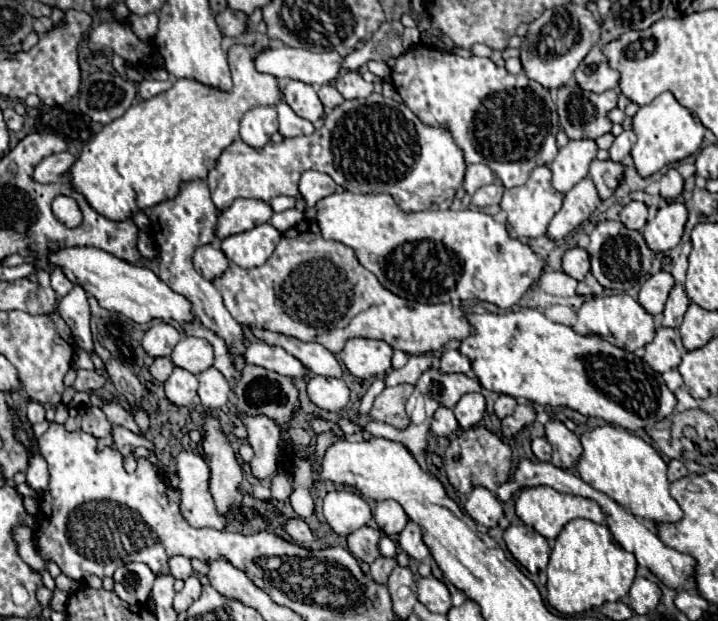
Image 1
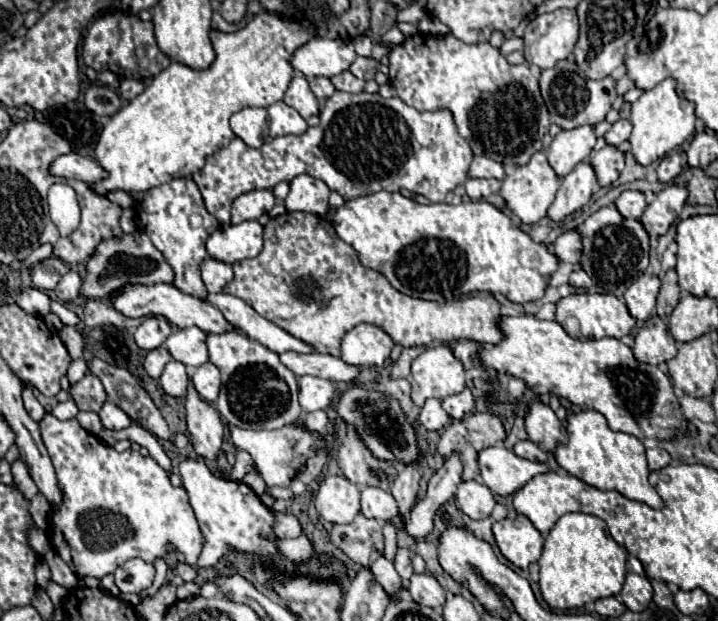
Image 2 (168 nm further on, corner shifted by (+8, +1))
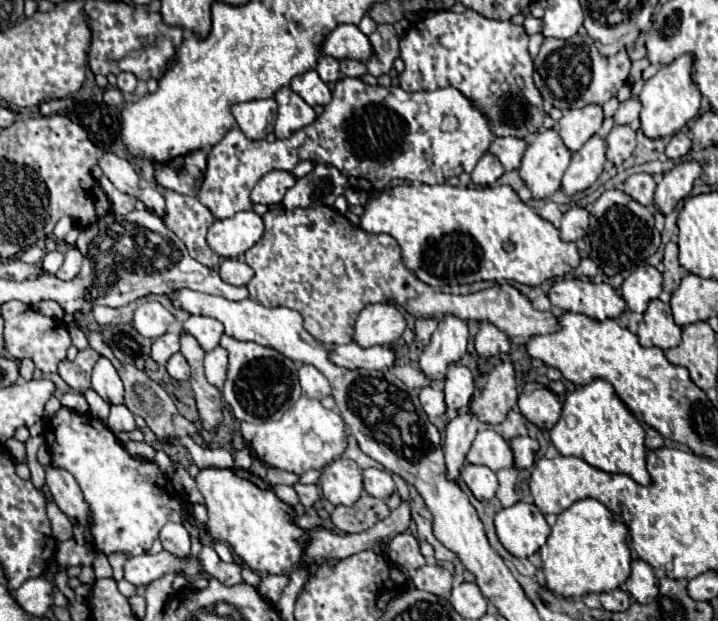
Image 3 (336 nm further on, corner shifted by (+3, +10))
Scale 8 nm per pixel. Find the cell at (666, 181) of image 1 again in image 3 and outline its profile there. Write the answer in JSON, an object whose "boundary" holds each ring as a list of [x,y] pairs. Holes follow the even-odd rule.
{"boundary":[[[678,132],[678,134],[674,134],[672,140],[666,144],[666,156],[672,158],[672,160],[676,160],[676,158],[684,156],[684,154],[690,150],[690,144],[692,144],[692,140],[688,138],[688,134],[686,134],[686,132]]]}

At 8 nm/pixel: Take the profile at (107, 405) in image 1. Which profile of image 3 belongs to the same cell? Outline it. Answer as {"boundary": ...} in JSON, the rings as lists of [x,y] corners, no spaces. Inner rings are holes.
{"boundary":[[[90,346],[80,350],[74,360],[62,360],[58,364],[58,374],[70,388],[84,392],[86,388],[90,388],[90,374],[92,366],[96,364],[96,354],[98,352],[94,352]]]}

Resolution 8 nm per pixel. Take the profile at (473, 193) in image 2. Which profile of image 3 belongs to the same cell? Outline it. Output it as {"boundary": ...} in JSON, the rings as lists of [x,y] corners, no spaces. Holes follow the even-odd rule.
{"boundary":[[[486,152],[486,154],[478,160],[476,168],[470,172],[472,182],[474,182],[474,184],[482,184],[482,186],[494,184],[502,174],[504,174],[504,168],[500,166],[500,160],[498,160],[494,154],[490,154],[490,152]]]}

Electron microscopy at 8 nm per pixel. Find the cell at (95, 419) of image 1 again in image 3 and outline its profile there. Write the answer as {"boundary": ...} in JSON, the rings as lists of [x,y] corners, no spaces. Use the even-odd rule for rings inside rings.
{"boundary":[[[88,388],[88,390],[84,392],[84,396],[86,396],[88,404],[90,404],[90,414],[92,414],[92,416],[96,416],[100,422],[106,422],[110,404],[108,404],[108,402],[104,402],[104,400],[102,400],[102,398],[92,390],[92,388]]]}

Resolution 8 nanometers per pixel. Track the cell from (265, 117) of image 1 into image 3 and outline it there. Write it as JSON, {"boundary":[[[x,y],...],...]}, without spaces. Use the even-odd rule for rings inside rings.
{"boundary":[[[274,98],[250,100],[250,102],[240,102],[232,106],[232,114],[240,130],[244,132],[246,138],[252,138],[252,140],[266,138],[268,116],[276,113],[277,103]]]}

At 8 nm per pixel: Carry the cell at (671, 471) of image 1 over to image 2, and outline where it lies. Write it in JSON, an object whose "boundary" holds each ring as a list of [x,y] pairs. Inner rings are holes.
{"boundary":[[[647,449],[647,461],[651,471],[659,471],[671,463],[671,457],[665,449]]]}

